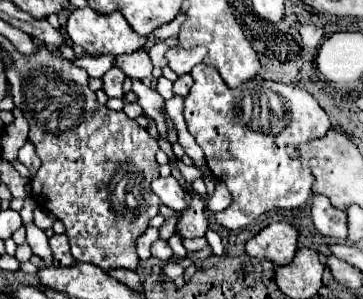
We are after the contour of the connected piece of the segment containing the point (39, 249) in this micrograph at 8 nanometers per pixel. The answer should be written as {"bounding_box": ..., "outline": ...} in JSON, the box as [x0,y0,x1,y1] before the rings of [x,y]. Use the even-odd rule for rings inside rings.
{"bounding_box":[24,223,52,265],"outline":[[[26,223],[24,227],[26,227],[26,241],[30,243],[34,255],[42,257],[46,265],[52,265],[52,251],[50,251],[50,247],[48,247],[48,237],[46,237],[46,233],[44,233],[40,227],[36,227],[34,223]]]}

